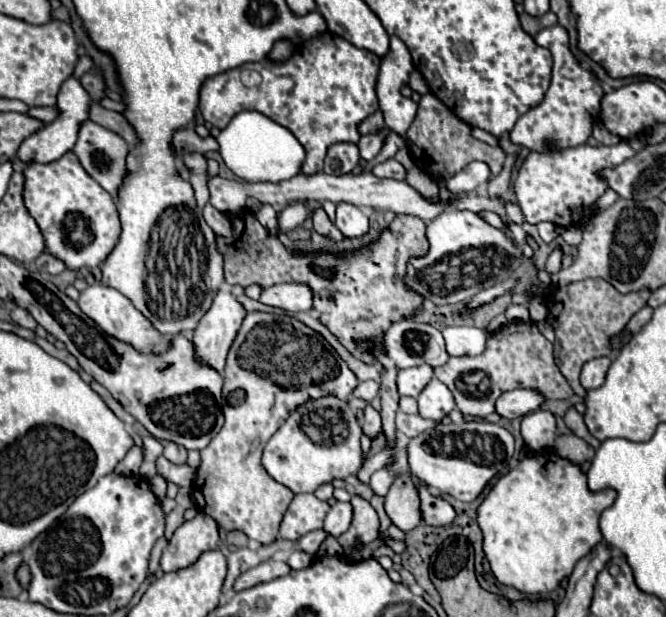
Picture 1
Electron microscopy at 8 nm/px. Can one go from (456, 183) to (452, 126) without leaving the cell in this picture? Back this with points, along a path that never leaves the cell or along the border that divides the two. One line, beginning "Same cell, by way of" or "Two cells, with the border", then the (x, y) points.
Two cells, with the border (439, 180), (442, 177), (456, 174), (459, 170), (465, 168), (467, 164), (474, 161), (485, 162), (489, 166), (492, 176)

